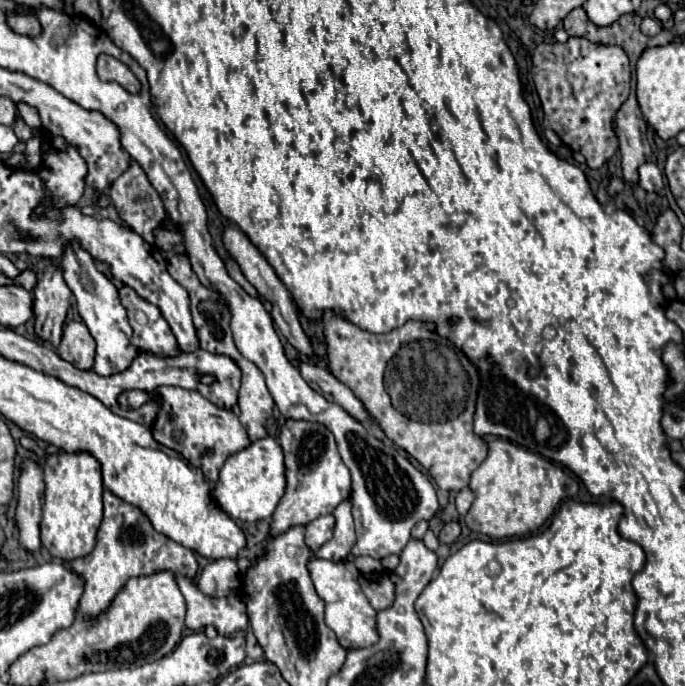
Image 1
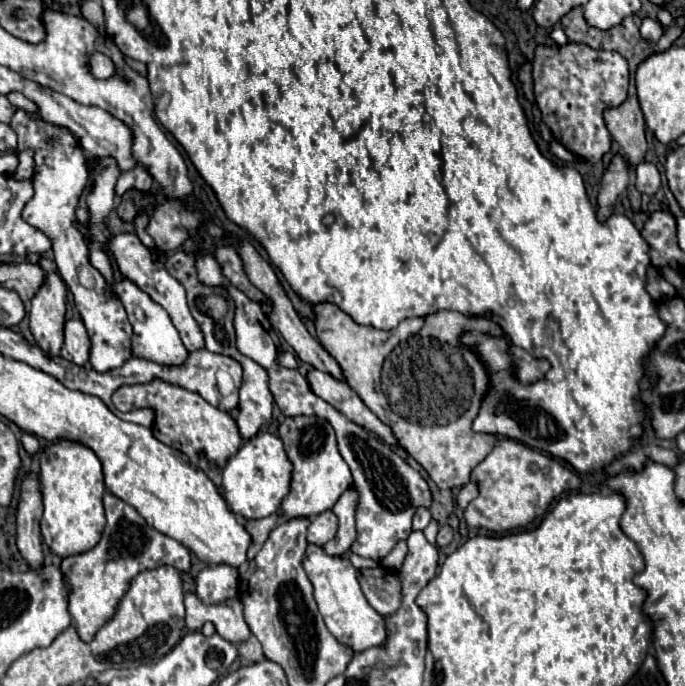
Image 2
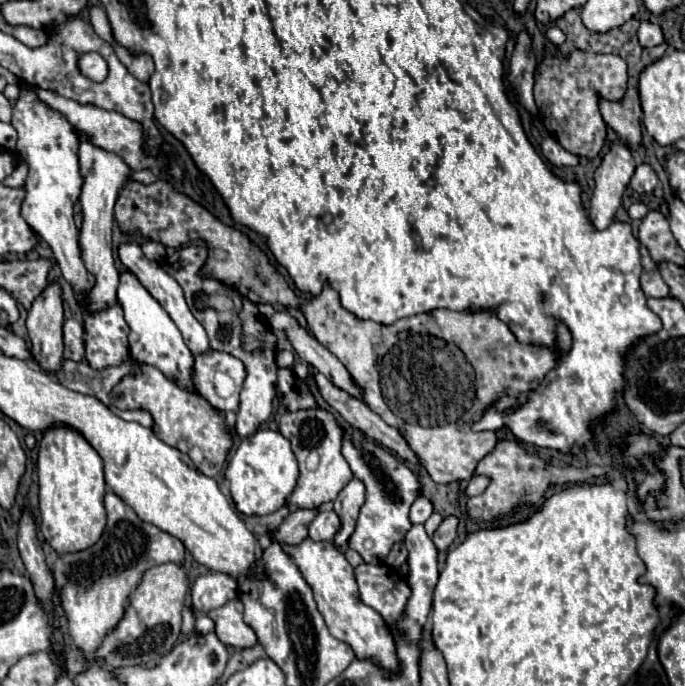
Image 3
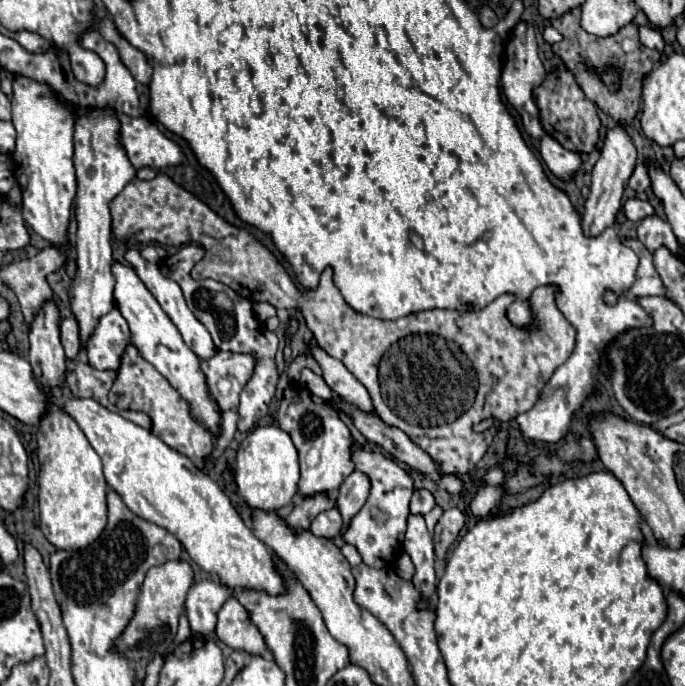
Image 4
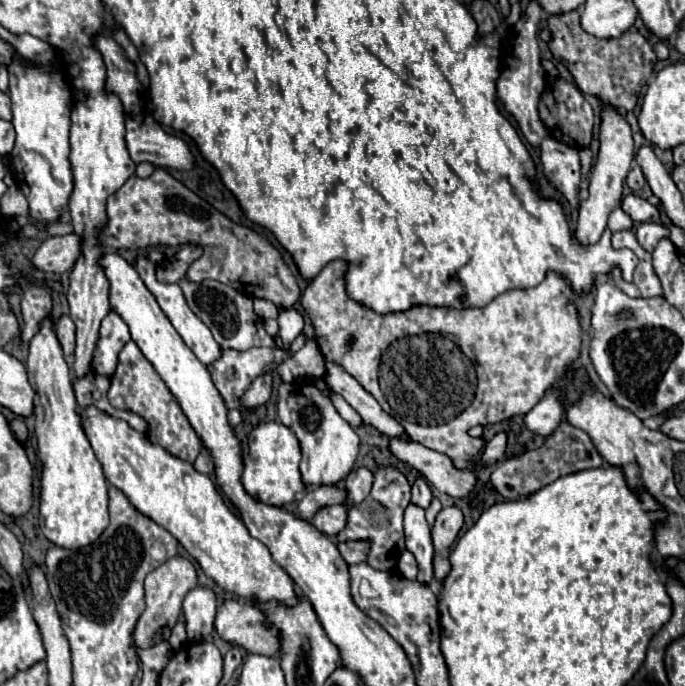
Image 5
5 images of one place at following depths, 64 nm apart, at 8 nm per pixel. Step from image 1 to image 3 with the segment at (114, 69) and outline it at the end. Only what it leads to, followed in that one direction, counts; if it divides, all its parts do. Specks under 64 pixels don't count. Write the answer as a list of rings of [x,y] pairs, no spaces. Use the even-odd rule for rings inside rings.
[[[88,52],[80,58],[80,72],[90,80],[105,80],[108,75],[108,62],[98,52]]]

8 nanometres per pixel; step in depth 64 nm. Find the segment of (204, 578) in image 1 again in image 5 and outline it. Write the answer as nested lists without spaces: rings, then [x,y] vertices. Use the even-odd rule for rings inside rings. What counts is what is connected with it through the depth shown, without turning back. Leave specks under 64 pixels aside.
[[[196,586],[184,598],[184,620],[188,640],[204,640],[214,630],[214,618],[218,610],[218,596],[208,586]]]

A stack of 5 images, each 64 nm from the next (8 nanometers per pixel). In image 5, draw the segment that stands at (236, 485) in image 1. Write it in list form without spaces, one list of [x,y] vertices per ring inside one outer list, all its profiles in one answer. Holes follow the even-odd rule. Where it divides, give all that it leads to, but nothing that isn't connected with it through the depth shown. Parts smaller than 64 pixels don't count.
[[[266,422],[256,426],[248,434],[248,446],[242,454],[244,472],[242,472],[242,486],[244,490],[258,502],[268,506],[284,506],[290,504],[296,492],[304,492],[304,484],[300,480],[300,446],[296,436],[290,428],[278,422]]]

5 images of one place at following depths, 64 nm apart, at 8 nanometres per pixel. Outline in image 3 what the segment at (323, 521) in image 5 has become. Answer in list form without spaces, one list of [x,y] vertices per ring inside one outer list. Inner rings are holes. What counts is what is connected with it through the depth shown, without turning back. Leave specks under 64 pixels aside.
[[[322,508],[316,518],[312,520],[310,524],[310,538],[316,540],[316,542],[330,542],[334,538],[334,534],[338,532],[340,528],[340,520],[338,516],[334,514],[334,510],[328,510],[328,508]]]

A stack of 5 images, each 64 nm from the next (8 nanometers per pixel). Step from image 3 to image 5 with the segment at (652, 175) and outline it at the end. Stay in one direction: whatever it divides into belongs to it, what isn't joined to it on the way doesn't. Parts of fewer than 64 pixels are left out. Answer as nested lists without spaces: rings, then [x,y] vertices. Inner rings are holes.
[[[634,166],[634,168],[630,170],[630,174],[628,174],[628,178],[626,178],[626,184],[628,184],[630,190],[634,190],[634,192],[642,190],[642,186],[646,184],[646,178],[644,178],[640,166]]]

